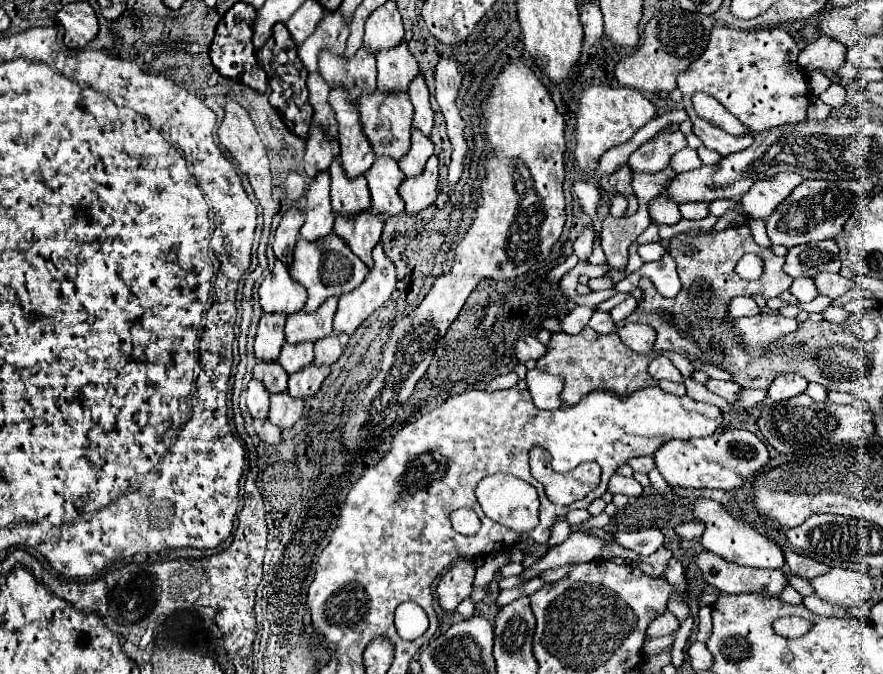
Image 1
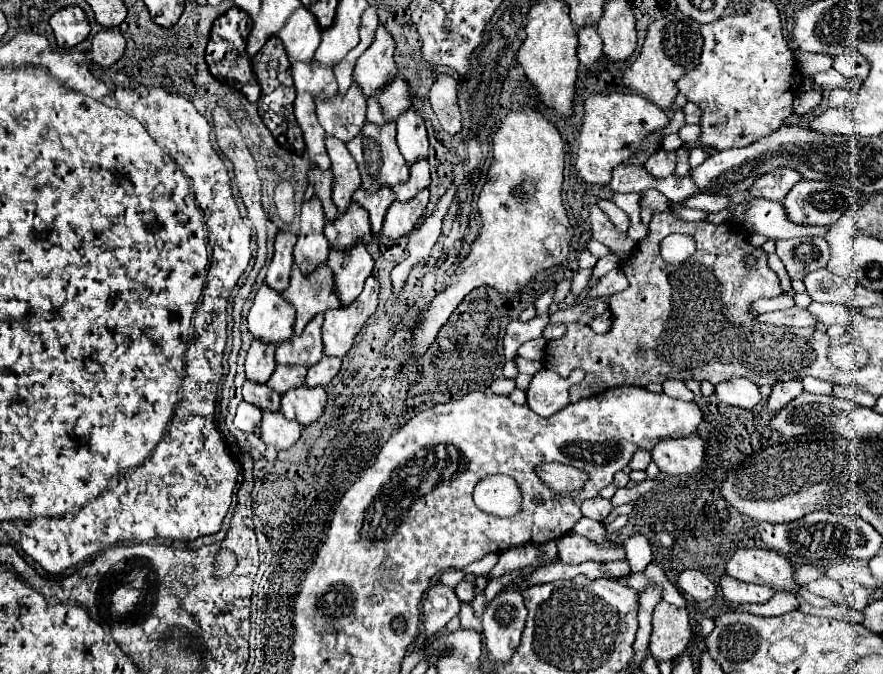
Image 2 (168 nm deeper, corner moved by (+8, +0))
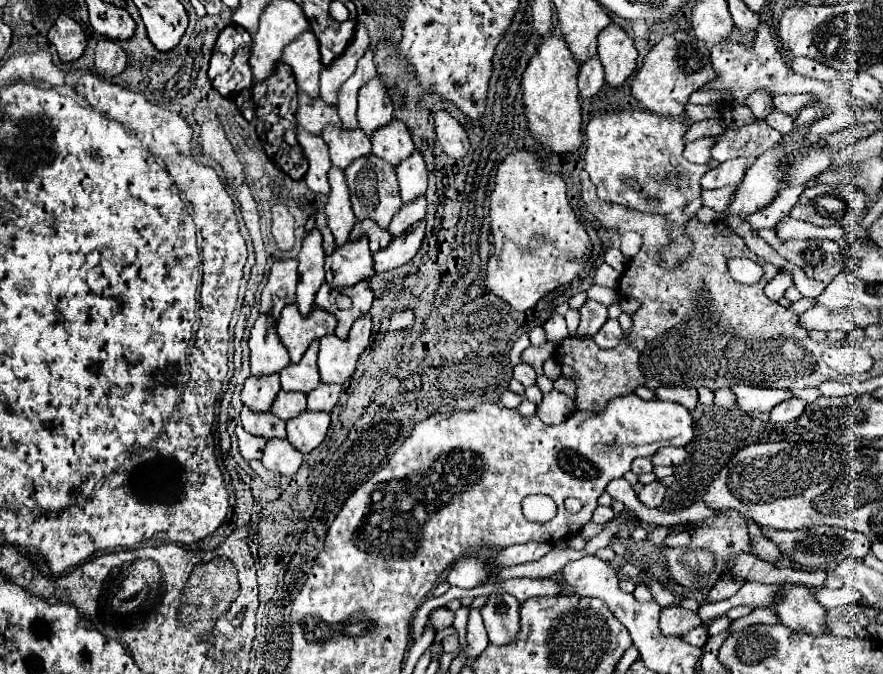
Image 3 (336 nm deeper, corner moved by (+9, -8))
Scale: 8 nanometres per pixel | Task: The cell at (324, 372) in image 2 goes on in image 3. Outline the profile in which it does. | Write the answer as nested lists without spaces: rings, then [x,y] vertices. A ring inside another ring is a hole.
[[[320,383],[312,393],[308,393],[308,409],[310,411],[332,411],[338,403],[338,395],[342,391],[342,385],[338,383]]]

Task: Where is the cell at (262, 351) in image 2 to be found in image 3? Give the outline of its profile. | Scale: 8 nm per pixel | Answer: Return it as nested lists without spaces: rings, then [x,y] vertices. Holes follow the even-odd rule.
[[[278,373],[248,377],[242,389],[242,403],[254,411],[268,411],[276,393],[280,391]]]

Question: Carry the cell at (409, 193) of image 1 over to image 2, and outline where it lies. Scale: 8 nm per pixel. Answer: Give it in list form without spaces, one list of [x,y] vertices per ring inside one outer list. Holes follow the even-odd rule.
[[[429,189],[421,191],[415,199],[407,201],[407,203],[395,201],[385,215],[383,229],[379,235],[389,241],[397,241],[399,237],[411,233],[415,223],[419,221],[419,217],[427,211],[427,203],[429,203]]]

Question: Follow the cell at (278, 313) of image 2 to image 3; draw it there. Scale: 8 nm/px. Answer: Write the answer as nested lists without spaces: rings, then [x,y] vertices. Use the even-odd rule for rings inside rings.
[[[260,313],[250,331],[250,371],[252,375],[280,373],[290,363],[288,351],[276,333],[276,319]]]

